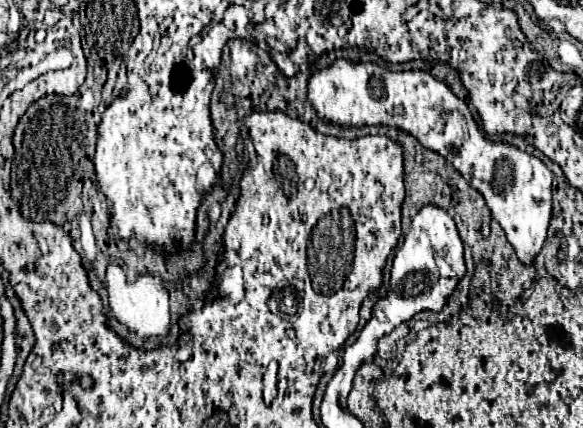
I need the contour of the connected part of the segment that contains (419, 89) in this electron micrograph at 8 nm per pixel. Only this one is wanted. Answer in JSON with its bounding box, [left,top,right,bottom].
[308,59,552,265]

